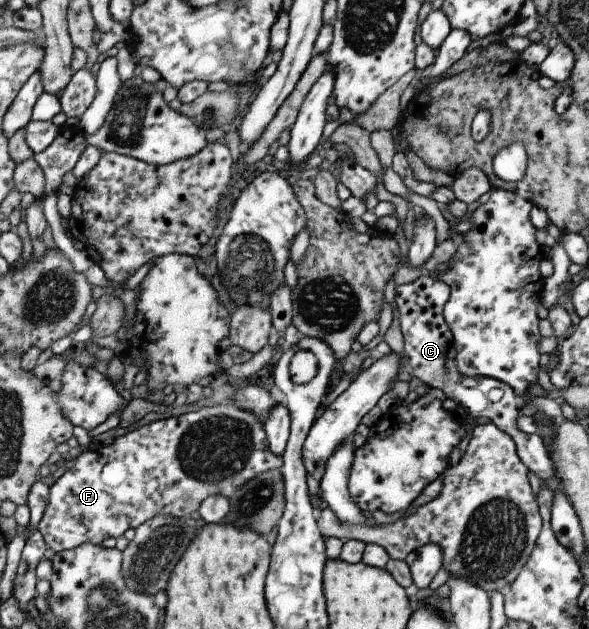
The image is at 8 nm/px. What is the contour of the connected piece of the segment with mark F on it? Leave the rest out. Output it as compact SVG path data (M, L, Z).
M229 402L199 408L197 412L178 418L161 418L117 436L111 444L101 445L98 450L86 449L73 458L73 466L49 486L50 496L36 530L55 554L83 543L99 544L106 538L119 539L125 530L135 529L157 514L188 517L208 496L229 498L251 478L279 466L280 457L268 450L261 422L247 410Z

